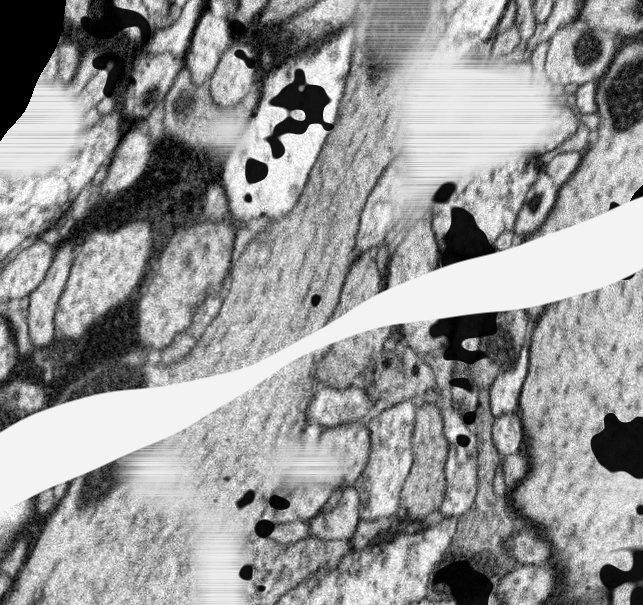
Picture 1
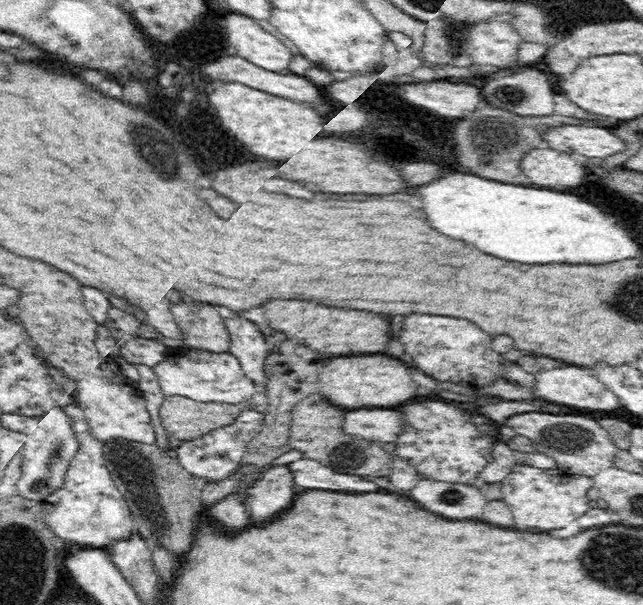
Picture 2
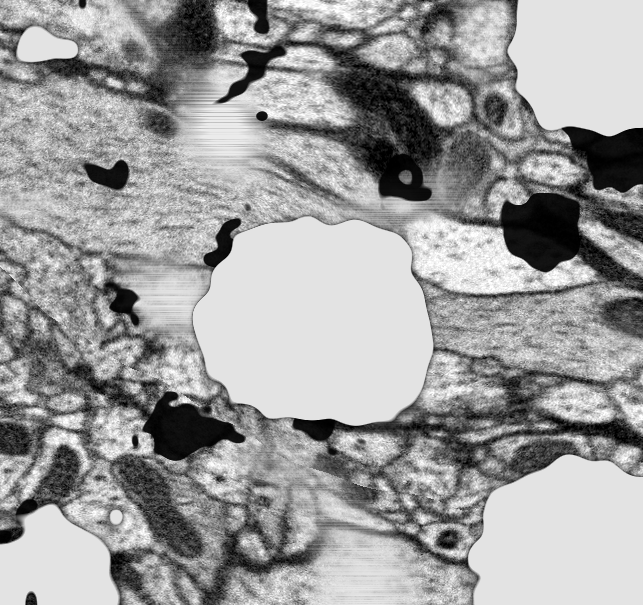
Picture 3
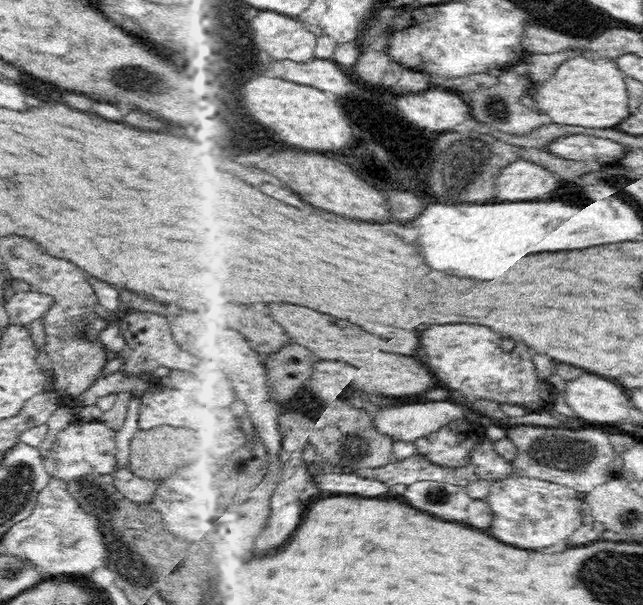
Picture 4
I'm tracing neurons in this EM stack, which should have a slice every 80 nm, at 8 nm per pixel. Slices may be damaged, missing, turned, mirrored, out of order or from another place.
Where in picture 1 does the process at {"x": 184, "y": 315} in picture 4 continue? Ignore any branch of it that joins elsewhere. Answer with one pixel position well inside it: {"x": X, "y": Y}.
{"x": 343, "y": 454}

